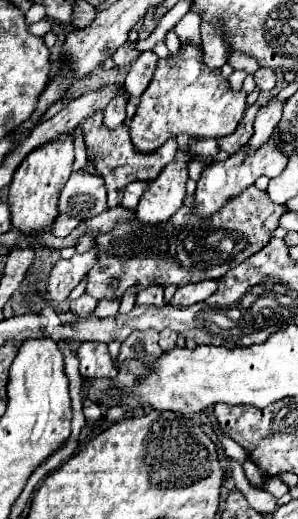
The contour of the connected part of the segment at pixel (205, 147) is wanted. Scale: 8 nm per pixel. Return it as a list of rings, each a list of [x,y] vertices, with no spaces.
[[[190,139],[190,151],[196,153],[196,155],[218,155],[220,153],[220,147],[218,147],[218,141],[214,139],[204,139],[204,141],[194,141]]]

